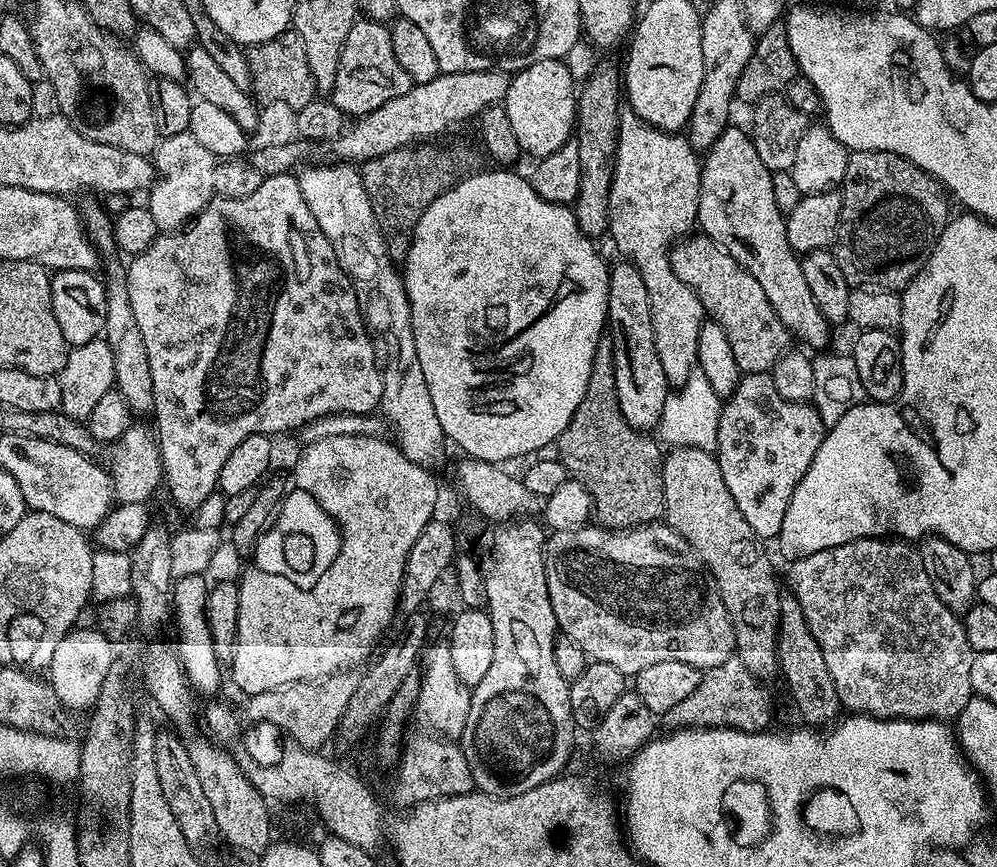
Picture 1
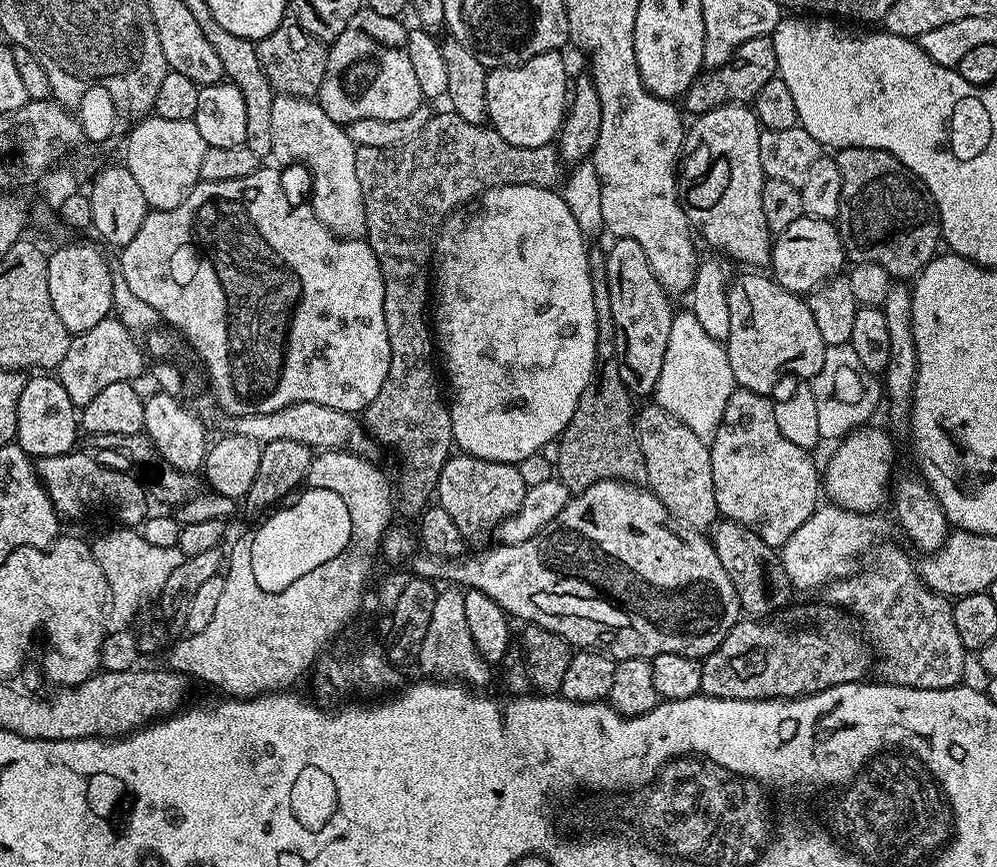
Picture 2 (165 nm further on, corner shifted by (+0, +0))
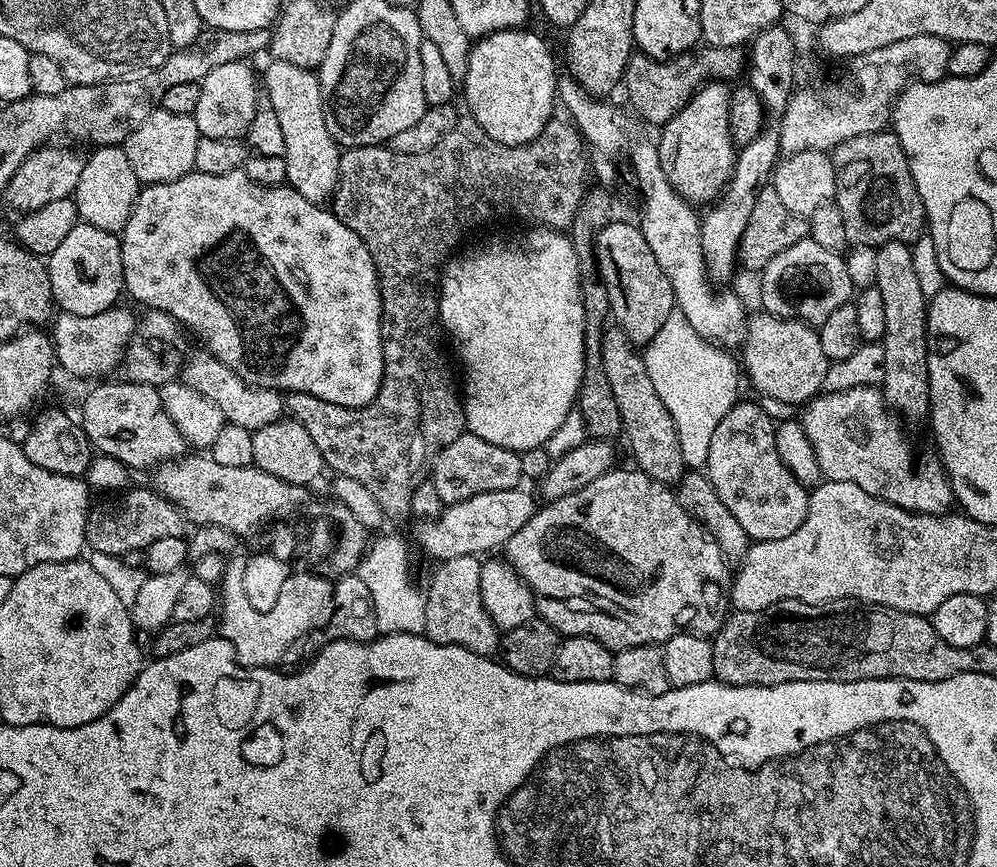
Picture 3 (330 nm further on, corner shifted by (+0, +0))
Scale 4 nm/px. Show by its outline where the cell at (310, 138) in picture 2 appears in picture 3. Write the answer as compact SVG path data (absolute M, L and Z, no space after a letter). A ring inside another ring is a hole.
M273 59L271 63L264 78L262 74L262 84L270 94L274 114L278 114L278 123L282 125L287 183L311 204L323 205L336 190L342 148L330 130L326 130L319 75L313 69L294 66L294 62Z

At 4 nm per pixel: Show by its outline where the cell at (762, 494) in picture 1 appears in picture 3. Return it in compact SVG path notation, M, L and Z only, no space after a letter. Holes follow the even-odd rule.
M737 402L730 414L718 422L710 442L706 475L752 542L786 538L806 522L810 492L778 458L776 426L777 421L762 405Z

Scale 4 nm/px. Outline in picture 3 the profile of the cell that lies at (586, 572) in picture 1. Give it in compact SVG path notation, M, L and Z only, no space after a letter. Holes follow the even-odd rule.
M619 468L602 474L602 478L594 478L590 486L582 490L574 490L574 494L566 494L562 498L547 501L543 506L537 507L530 522L526 522L526 526L522 526L522 530L518 530L518 534L514 534L514 538L508 540L506 559L512 565L512 569L530 586L536 598L536 611L539 619L545 620L549 626L555 628L561 637L589 636L602 642L607 648L611 648L613 653L618 653L623 648L647 644L662 646L679 632L694 632L698 636L715 637L730 612L730 565L728 561L718 550L714 538L704 529L704 525L696 517L686 514L686 510L682 510L675 491L669 485L650 478L645 472L639 470L627 472L626 469Z

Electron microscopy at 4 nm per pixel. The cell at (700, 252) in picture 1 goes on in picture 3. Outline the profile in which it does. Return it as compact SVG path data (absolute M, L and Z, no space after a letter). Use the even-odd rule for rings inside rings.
M763 310L746 324L742 353L742 368L746 380L764 396L780 404L807 405L821 395L830 361L822 350L819 331L801 320L783 320Z

